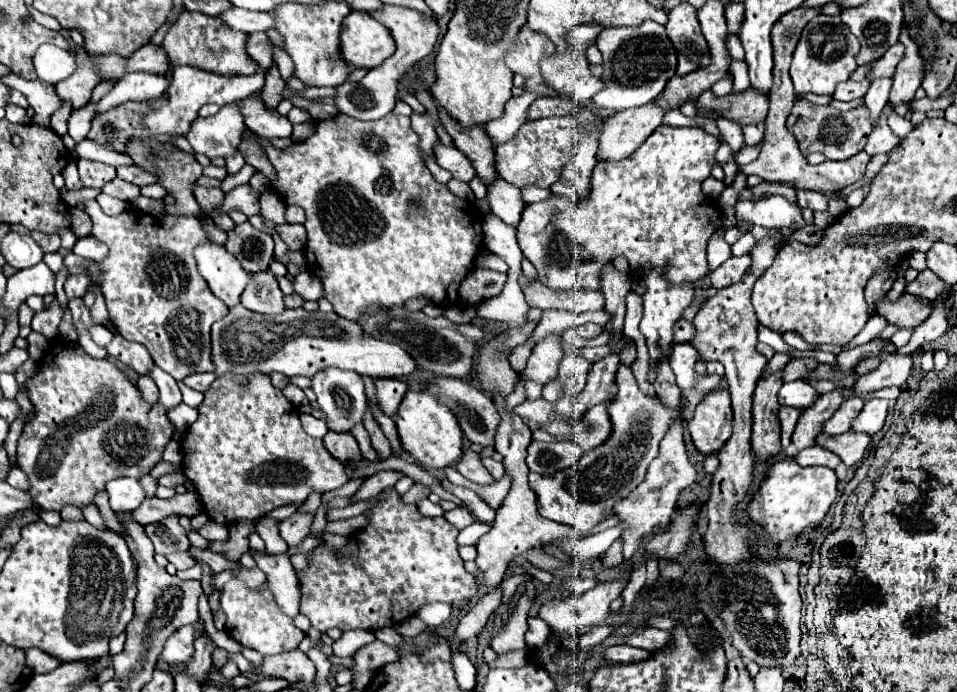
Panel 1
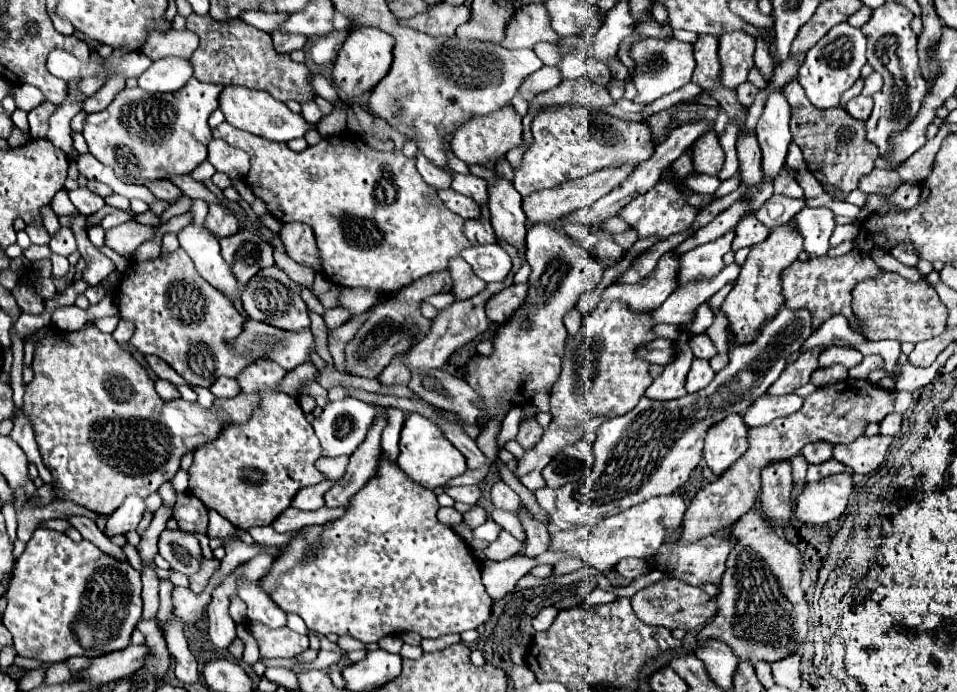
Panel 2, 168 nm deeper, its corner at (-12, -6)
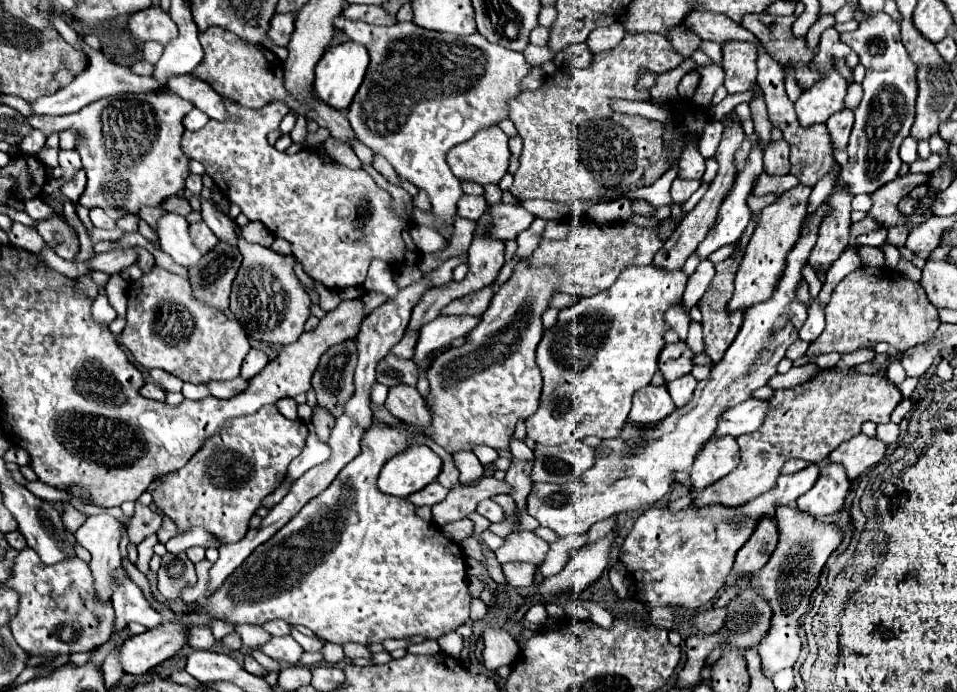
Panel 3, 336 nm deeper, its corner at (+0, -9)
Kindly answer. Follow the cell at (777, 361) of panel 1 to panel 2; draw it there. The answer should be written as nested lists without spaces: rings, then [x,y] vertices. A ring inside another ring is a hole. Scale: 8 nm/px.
[[[834,315],[834,317],[830,317],[820,329],[816,329],[816,331],[804,341],[800,353],[808,351],[808,349],[812,349],[812,347],[822,347],[822,345],[830,347],[830,345],[834,345],[836,339],[846,341],[846,343],[850,343],[850,345],[868,343],[866,337],[860,337],[860,335],[856,335],[852,329],[848,329],[848,321],[846,321],[844,315]]]

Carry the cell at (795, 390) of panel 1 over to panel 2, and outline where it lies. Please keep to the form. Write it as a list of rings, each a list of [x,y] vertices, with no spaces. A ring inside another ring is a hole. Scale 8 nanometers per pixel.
[[[792,393],[792,395],[780,395],[780,397],[772,397],[772,395],[762,395],[760,399],[756,399],[756,403],[752,403],[752,407],[746,411],[744,415],[744,423],[748,427],[760,427],[760,425],[768,425],[772,419],[778,417],[788,417],[796,411],[800,411],[804,405],[804,397]]]

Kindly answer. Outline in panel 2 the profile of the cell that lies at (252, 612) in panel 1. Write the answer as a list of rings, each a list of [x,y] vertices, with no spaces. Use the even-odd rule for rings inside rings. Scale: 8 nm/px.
[[[246,621],[246,627],[254,635],[260,647],[262,657],[294,657],[294,655],[278,655],[278,653],[296,653],[308,649],[308,635],[300,635],[288,627],[272,629],[260,621]]]

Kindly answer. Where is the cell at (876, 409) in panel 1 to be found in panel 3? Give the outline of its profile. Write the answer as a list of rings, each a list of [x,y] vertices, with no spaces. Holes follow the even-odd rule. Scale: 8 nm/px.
[[[894,422],[878,424],[878,440],[882,440],[886,446],[898,442],[898,436],[900,436],[900,428],[898,428],[898,424],[894,424]]]

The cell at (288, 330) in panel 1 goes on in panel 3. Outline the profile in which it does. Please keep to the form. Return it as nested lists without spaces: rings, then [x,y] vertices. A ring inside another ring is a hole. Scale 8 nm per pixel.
[[[438,316],[420,330],[414,360],[420,362],[428,354],[448,348],[454,338],[466,336],[478,324],[476,316]]]

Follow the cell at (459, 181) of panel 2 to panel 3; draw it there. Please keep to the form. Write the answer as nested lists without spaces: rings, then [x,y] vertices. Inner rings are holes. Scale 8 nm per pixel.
[[[464,194],[458,202],[458,216],[466,218],[466,220],[478,220],[484,212],[486,212],[488,204],[484,200],[484,196],[468,196]]]

